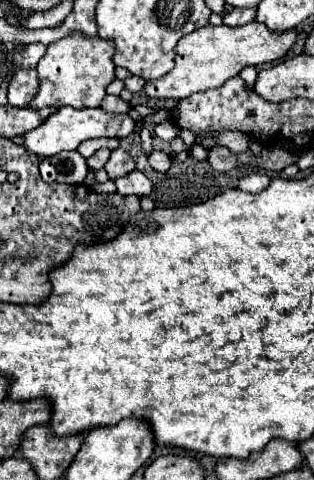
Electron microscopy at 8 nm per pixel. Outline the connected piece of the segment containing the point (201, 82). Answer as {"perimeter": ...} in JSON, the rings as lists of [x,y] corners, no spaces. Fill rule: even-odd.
{"perimeter":[[[249,22],[239,28],[229,26],[203,26],[179,40],[179,46],[175,48],[175,68],[167,72],[163,78],[145,82],[143,92],[149,98],[187,98],[195,92],[213,90],[223,86],[229,78],[237,76],[245,66],[249,64],[263,64],[277,58],[283,58],[287,50],[295,44],[297,32],[289,30],[283,34],[273,34],[265,24]]]}

